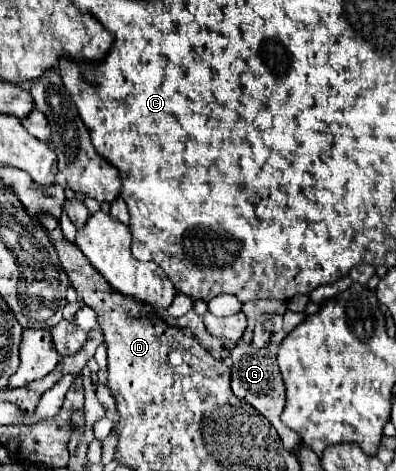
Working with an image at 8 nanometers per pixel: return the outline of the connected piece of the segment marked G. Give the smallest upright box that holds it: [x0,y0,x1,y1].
[229,341,301,453]

